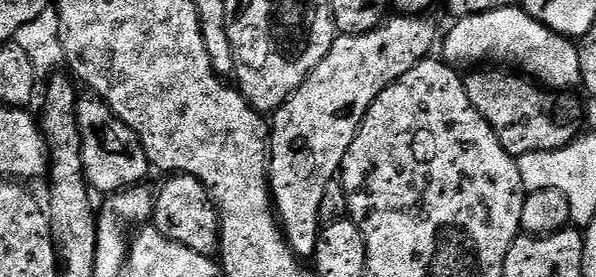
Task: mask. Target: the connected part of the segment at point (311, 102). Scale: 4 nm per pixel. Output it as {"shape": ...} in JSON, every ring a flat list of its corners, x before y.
{"shape":[[390,16,372,32,344,34,335,37,328,56,324,56,324,60,320,60,320,64,316,64,316,68,307,76,304,84,300,84,300,88,296,88,296,92,286,99,286,103,273,111,270,128,270,197,274,199,274,209,278,215,278,221,282,223,282,230,286,233,286,243,294,249,299,258,310,260,314,257,318,235,321,234,323,227,320,220,320,204,324,201,324,191,328,188,330,182,339,177,344,156,348,152,348,148,352,148,352,140,356,140,358,130,366,118,368,108,372,108,372,104,378,99,380,92,384,92,384,88,388,88,393,82,398,82,400,76,404,76,404,72,412,72,412,68,416,68,416,64,425,62,431,57,430,49,433,48,434,41,436,41,435,46,439,41,440,30,438,34,437,28,428,19,429,17,426,16]]}

